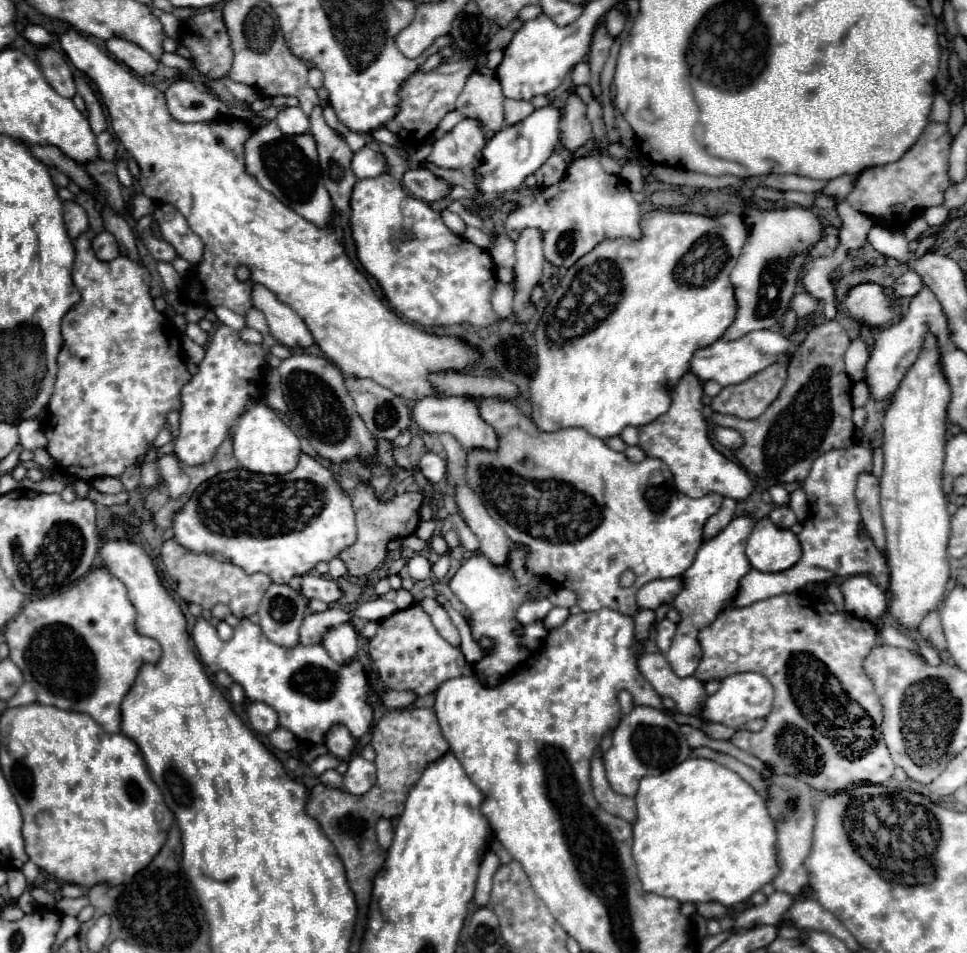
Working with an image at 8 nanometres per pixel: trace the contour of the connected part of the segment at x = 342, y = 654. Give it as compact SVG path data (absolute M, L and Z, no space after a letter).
M342 624L342 628L334 628L334 632L326 634L322 646L338 664L348 664L356 658L358 634L350 624Z

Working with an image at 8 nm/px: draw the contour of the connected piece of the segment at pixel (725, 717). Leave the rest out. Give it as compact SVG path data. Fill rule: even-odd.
M740 672L740 674L726 676L722 680L720 690L706 700L700 716L710 722L738 728L744 722L768 716L770 708L772 708L772 700L774 700L774 690L772 690L772 684L766 680L766 676L762 676L758 672Z

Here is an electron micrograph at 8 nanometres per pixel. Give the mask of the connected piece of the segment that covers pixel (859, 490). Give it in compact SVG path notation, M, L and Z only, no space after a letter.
M862 472L858 476L858 486L856 486L856 500L862 516L862 526L866 534L872 538L874 546L886 556L886 534L884 534L884 524L880 516L880 482L874 474Z

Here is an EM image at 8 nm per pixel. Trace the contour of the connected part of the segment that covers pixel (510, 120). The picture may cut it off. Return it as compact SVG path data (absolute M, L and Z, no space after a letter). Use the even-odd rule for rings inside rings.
M506 100L506 126L512 126L526 116L530 116L536 108L524 100Z

